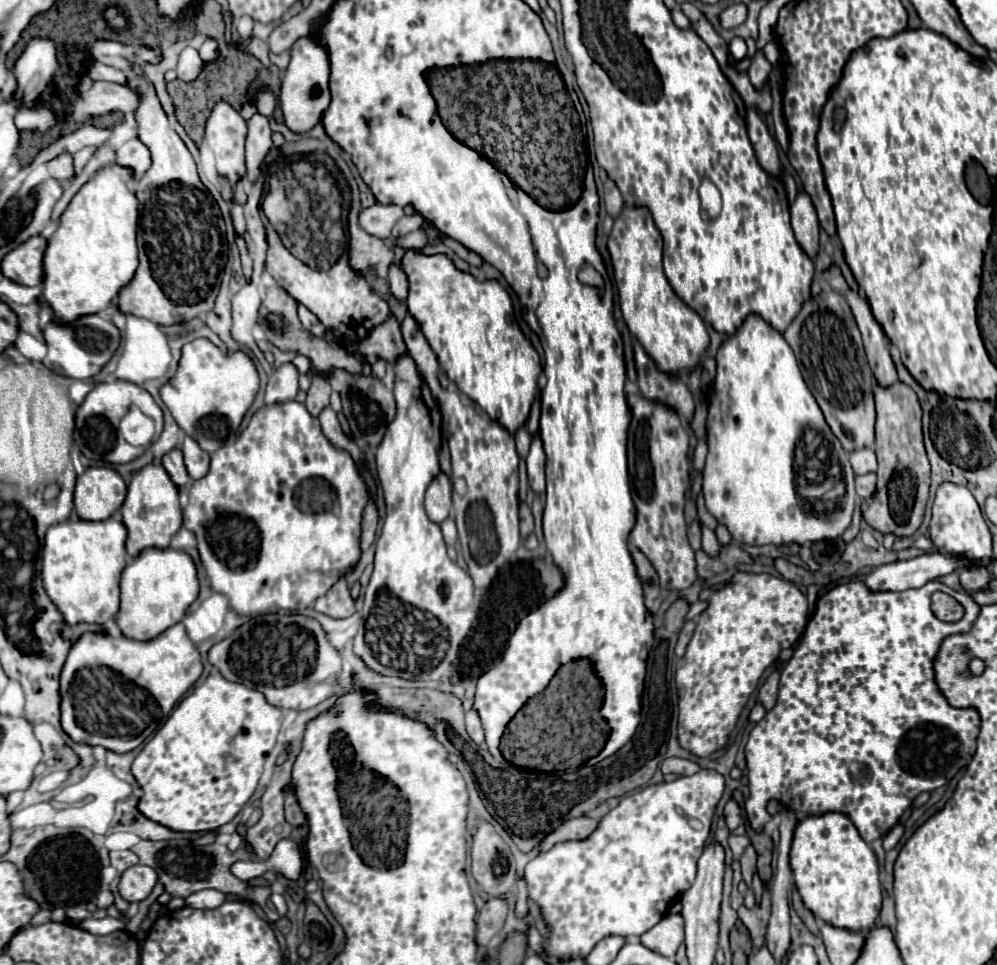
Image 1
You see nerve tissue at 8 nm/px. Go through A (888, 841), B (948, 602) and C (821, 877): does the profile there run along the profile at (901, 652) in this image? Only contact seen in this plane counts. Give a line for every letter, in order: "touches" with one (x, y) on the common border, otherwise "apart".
A: touches (889, 830)
B: touches (955, 600)
C: touches (845, 816)

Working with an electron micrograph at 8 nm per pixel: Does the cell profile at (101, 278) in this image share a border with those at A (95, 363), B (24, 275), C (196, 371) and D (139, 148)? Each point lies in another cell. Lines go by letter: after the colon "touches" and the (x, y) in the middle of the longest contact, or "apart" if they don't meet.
A: touches (74, 319)
B: touches (43, 259)
C: apart
D: touches (125, 166)

